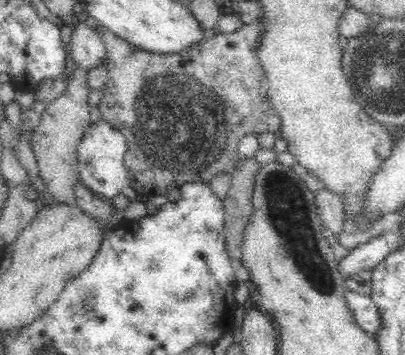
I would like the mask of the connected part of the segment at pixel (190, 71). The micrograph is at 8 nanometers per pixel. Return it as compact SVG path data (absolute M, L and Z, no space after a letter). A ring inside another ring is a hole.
M259 18L249 24L249 26L242 26L231 34L212 34L206 36L197 45L186 49L183 52L175 52L174 54L158 54L155 52L143 51L138 47L132 46L127 40L118 38L113 32L105 28L101 39L106 47L106 69L108 70L108 81L103 86L103 98L99 102L98 106L103 113L103 120L106 120L110 126L114 126L120 134L124 135L127 141L128 149L125 155L125 168L128 172L129 185L135 190L137 195L145 195L145 198L149 198L154 195L167 196L170 190L173 190L176 186L186 183L187 181L208 183L215 174L219 172L225 172L231 174L235 170L235 162L238 162L240 155L237 150L237 142L245 136L245 134L251 133L263 133L263 132L277 132L281 121L279 121L278 112L270 106L268 98L266 98L265 92L269 88L267 79L261 71L261 65L259 65L259 59L257 59L258 45L260 44L260 37L262 36L262 29L264 24L259 21Z

